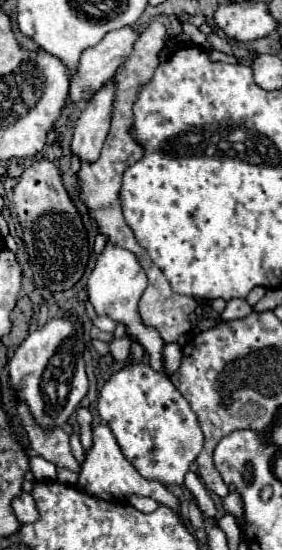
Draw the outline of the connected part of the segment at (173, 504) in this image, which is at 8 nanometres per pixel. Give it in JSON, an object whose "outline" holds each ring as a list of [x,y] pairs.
{"outline":[[[98,425],[94,427],[94,445],[86,453],[86,461],[82,463],[78,487],[84,489],[90,495],[96,495],[100,499],[114,499],[114,497],[128,497],[128,495],[142,495],[142,497],[152,497],[154,501],[168,505],[174,511],[180,511],[178,499],[166,489],[164,483],[158,481],[148,481],[144,479],[138,469],[122,455],[122,449],[118,447],[114,433],[110,431],[108,425]]]}

